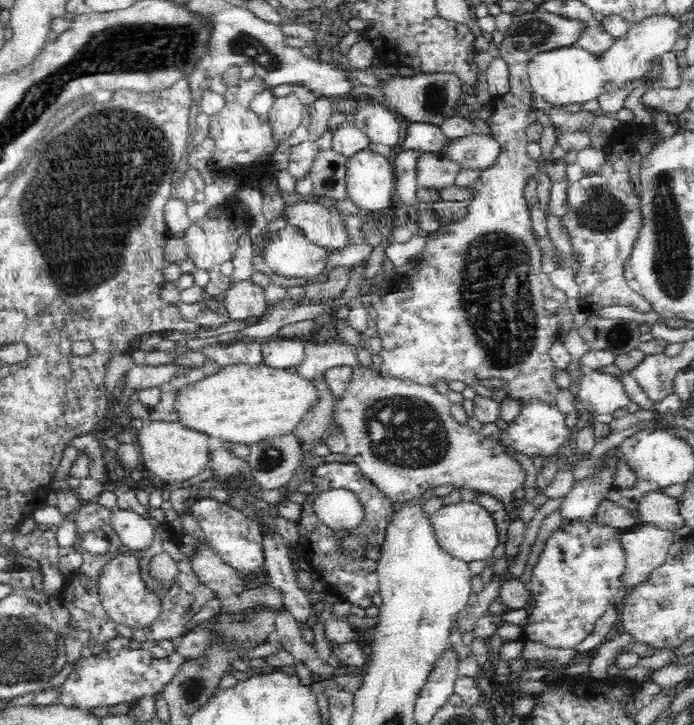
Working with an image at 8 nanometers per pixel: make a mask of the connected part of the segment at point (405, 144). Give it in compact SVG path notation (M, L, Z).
M412 122L407 123L406 136L404 140L397 144L394 153L401 152L440 152L444 148L444 140L447 140L438 124L431 122Z

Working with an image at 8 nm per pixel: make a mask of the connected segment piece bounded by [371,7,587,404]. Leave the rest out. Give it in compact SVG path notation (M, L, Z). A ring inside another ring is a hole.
M539 7L535 8L532 12L522 11L513 14L513 20L510 26L504 31L505 37L499 48L501 57L508 64L510 70L511 87L506 94L492 100L493 113L486 119L486 124L488 124L488 128L490 128L490 133L487 135L490 135L498 142L500 152L498 152L498 156L496 156L496 160L494 160L492 166L480 169L480 176L478 176L476 182L466 187L466 189L468 189L468 198L464 200L466 201L466 212L464 212L464 216L462 216L460 220L456 220L456 222L446 222L442 220L440 228L426 237L426 244L422 246L421 251L422 258L416 261L416 263L418 263L416 274L406 276L406 278L402 280L402 284L400 284L400 290L387 292L383 297L376 295L372 298L371 307L378 315L375 320L378 326L378 335L380 335L380 340L382 341L382 350L377 352L380 358L382 358L382 363L379 364L378 370L384 376L399 376L400 378L408 378L414 382L428 385L432 385L437 378L442 378L445 381L460 380L460 382L464 382L467 386L473 387L477 394L492 398L498 401L499 404L505 397L512 397L512 399L518 401L536 397L546 403L554 404L556 402L558 392L561 388L556 382L555 376L560 369L554 364L553 358L548 354L548 350L551 343L555 340L553 335L556 330L560 328L561 324L559 320L555 318L553 312L545 307L546 299L543 296L543 290L546 286L551 284L551 280L548 275L542 272L542 260L546 255L544 255L544 252L542 252L536 243L538 239L536 239L537 236L533 231L531 212L530 209L528 209L528 202L524 197L526 181L537 171L537 161L526 153L527 138L526 132L524 131L529 124L537 121L537 115L534 113L534 108L531 103L533 88L529 83L528 68L532 57L535 57L537 54L577 45L577 42L585 35L586 29L587 22L585 22L585 20L568 18L562 14L554 14L541 10ZM481 379L488 381L498 380L500 384L498 384L498 386L493 386L493 384L492 386L483 386L478 382Z

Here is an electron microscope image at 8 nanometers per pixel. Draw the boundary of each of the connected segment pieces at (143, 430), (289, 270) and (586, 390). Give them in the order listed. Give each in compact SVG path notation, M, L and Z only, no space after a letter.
M152 419L144 420L140 428L134 432L134 442L140 453L140 462L156 475L156 478L166 483L181 482L206 469L209 448L207 435L184 429L178 421L164 422Z
M286 224L270 236L270 244L263 248L264 262L276 275L286 278L313 278L322 275L322 271L328 262L326 249L310 242L306 233L295 224Z
M585 371L578 384L578 397L584 409L595 416L614 415L631 403L618 376L601 371Z

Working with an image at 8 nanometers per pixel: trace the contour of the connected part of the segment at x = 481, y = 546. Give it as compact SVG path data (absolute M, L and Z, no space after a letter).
M462 500L442 505L429 516L429 521L440 549L465 563L476 562L476 560L486 561L499 544L496 523L492 515L488 514L488 511L478 502Z

